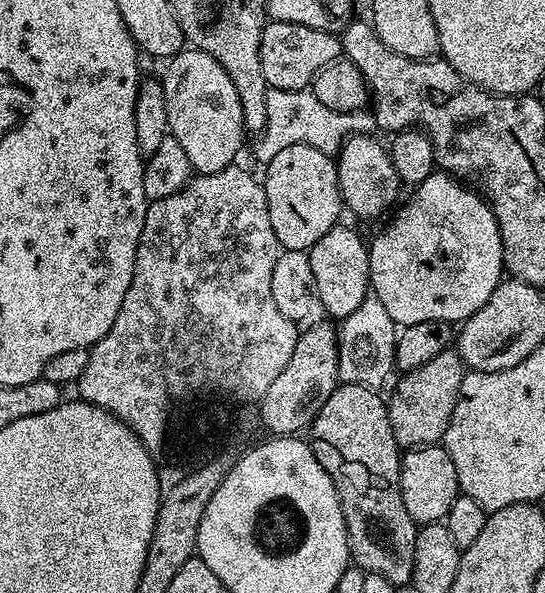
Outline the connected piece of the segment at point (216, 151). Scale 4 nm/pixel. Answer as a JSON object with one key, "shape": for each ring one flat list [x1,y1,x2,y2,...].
{"shape":[[190,46,176,55,169,57,166,77,160,83,168,106,169,135,184,146,188,162,195,173,219,172,231,167,242,148,242,111,240,94,232,86,232,78,208,54]]}

